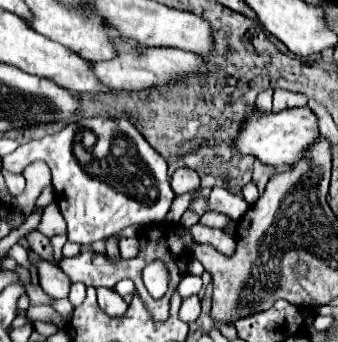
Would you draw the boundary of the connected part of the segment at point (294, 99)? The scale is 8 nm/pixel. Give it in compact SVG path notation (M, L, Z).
M276 90L272 112L280 112L286 108L302 108L302 106L306 106L306 102L308 102L308 98L304 94L294 94L288 90Z

